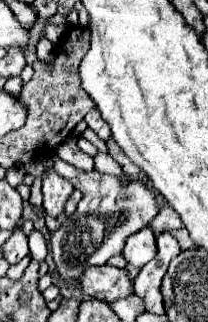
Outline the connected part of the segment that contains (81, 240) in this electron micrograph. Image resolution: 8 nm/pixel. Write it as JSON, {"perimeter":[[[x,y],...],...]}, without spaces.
{"perimeter":[[[54,154],[52,158],[54,158],[54,170],[66,180],[70,180],[74,188],[82,192],[82,204],[78,204],[76,212],[70,218],[64,218],[60,228],[50,232],[50,238],[48,238],[56,272],[66,284],[78,286],[80,276],[86,268],[94,264],[98,266],[106,264],[112,256],[122,252],[126,238],[130,234],[142,230],[154,220],[154,216],[158,214],[158,206],[154,200],[156,196],[154,196],[154,190],[146,188],[142,182],[130,180],[124,186],[116,176],[100,174],[96,170],[90,170],[90,172],[78,170],[68,162],[64,162],[58,154]]]}

